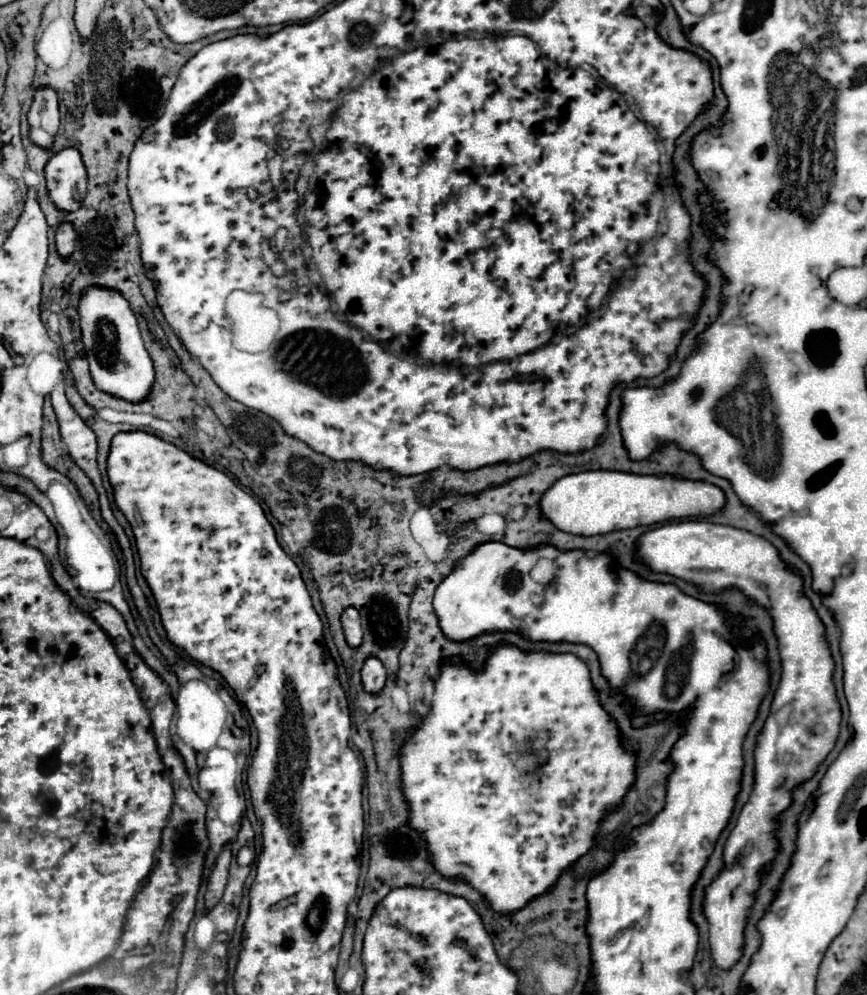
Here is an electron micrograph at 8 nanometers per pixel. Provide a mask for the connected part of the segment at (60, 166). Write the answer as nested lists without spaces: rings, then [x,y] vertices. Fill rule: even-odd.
[[[64,147],[46,163],[48,195],[60,209],[74,211],[86,195],[86,167],[76,147]]]

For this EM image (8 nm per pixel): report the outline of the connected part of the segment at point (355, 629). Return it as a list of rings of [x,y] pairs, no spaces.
[[[348,607],[342,613],[342,629],[352,647],[362,643],[362,627],[360,627],[360,613],[356,607]]]

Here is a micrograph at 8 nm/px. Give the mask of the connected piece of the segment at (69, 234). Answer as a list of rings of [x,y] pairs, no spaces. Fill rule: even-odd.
[[[64,221],[64,225],[58,225],[58,229],[56,229],[56,247],[58,247],[58,253],[62,257],[72,255],[74,239],[76,239],[76,231],[72,229],[72,225],[68,225],[68,221]]]

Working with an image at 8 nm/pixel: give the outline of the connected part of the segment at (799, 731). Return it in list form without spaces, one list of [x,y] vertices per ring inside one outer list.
[[[680,521],[644,533],[638,553],[652,571],[670,573],[698,585],[702,591],[716,593],[732,585],[742,589],[750,599],[770,611],[780,643],[782,679],[764,725],[764,779],[756,781],[754,799],[744,805],[726,841],[724,869],[706,887],[704,899],[714,961],[720,969],[732,969],[744,949],[744,927],[750,919],[764,869],[778,855],[776,833],[780,829],[780,815],[792,805],[792,791],[814,777],[838,741],[842,707],[834,685],[836,663],[826,641],[826,627],[812,601],[804,595],[802,575],[780,557],[780,551],[768,539],[728,525]]]

